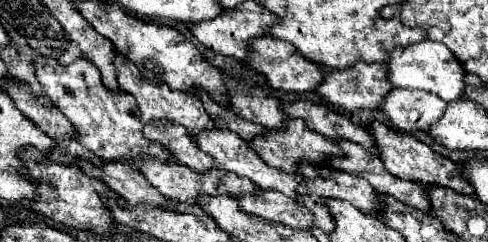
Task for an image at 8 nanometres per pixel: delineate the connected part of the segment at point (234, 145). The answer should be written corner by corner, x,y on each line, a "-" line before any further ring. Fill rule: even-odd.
215,129
215,131
201,131
195,135
197,137
197,145
199,149
203,149
205,153
209,153
217,165
225,171
233,171
239,177
249,177
253,183
257,183
261,189
275,189
285,193
287,197
295,199
297,197
297,185
299,185
299,177
279,171
279,169
271,169
269,165
265,165
265,161
261,161
261,157
257,157
257,153
251,149
249,143
245,143
243,139
239,139
235,133
227,131
227,129

